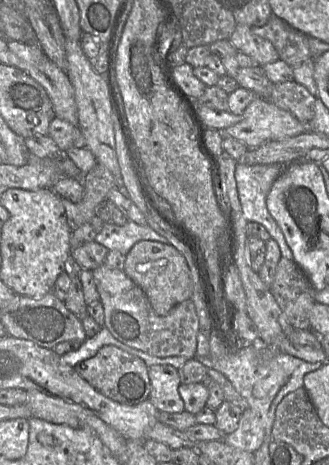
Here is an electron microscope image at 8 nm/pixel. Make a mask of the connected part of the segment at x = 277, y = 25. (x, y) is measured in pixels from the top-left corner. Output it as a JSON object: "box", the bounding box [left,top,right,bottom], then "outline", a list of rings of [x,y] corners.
{"box":[251,16,312,66],"outline":[[[272,16],[260,27],[251,27],[252,32],[269,40],[279,54],[279,58],[290,66],[299,66],[305,60],[312,58],[308,46],[308,37],[291,27],[286,21]]]}

